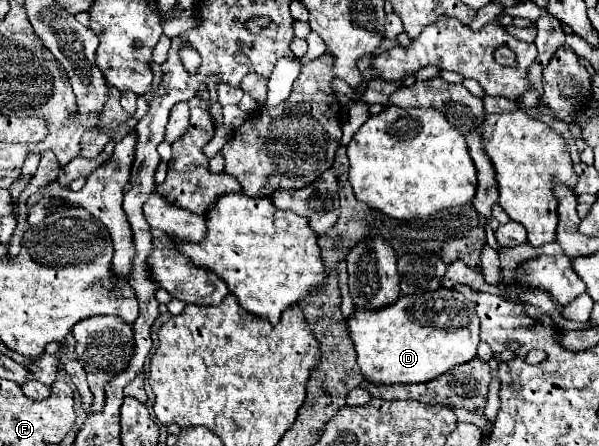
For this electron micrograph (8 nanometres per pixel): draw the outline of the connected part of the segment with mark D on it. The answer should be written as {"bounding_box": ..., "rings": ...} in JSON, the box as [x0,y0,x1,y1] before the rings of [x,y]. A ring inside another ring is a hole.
{"bounding_box":[348,289,480,385],"rings":[[[454,289],[402,295],[390,307],[356,311],[348,321],[348,331],[358,353],[362,375],[376,385],[432,381],[448,369],[472,361],[480,343],[480,321],[474,305]]]}

